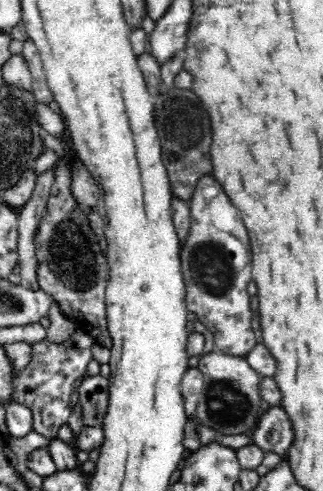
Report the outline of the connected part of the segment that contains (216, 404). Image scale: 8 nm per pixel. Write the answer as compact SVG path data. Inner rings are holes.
M216 350L200 356L198 370L203 374L201 400L199 400L195 418L217 434L245 434L254 430L263 412L261 397L261 380L259 375L248 364L245 357L232 356Z

